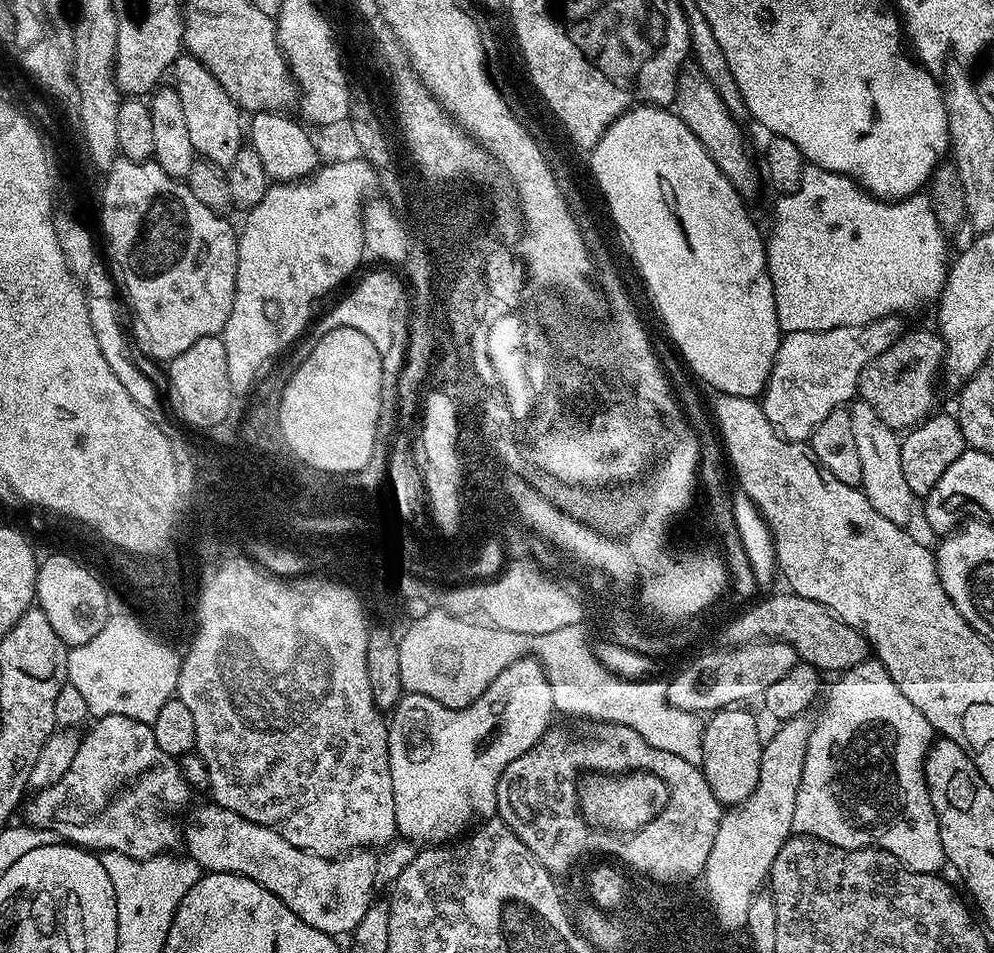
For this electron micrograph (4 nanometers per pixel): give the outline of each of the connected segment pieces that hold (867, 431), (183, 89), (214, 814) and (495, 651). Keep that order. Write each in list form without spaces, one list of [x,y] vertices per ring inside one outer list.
[[[857,399],[848,408],[850,422],[853,423],[854,442],[858,445],[858,454],[862,457],[862,491],[868,495],[868,501],[882,518],[890,518],[890,522],[908,526],[912,515],[917,515],[918,498],[906,486],[906,477],[902,474],[902,454],[900,453],[901,437],[882,418],[878,418],[878,410],[870,406],[870,402]]]
[[[177,56],[170,72],[171,75],[176,75],[174,87],[182,100],[182,109],[186,114],[186,125],[195,155],[221,170],[226,170],[234,162],[238,150],[246,144],[245,129],[240,129],[241,109],[236,107],[226,90],[222,90],[222,86],[210,74],[210,70],[206,70],[206,66],[202,66],[202,62],[198,62],[193,56]]]
[[[215,802],[207,803],[201,808],[193,807],[188,825],[183,825],[182,828],[182,844],[183,847],[188,847],[187,855],[194,863],[199,864],[205,873],[233,872],[258,882],[263,888],[270,890],[270,894],[277,896],[287,908],[294,910],[294,914],[298,914],[298,918],[302,918],[306,926],[314,926],[314,930],[322,930],[327,936],[347,937],[356,931],[358,922],[362,922],[366,910],[374,902],[375,896],[372,895],[376,892],[376,879],[384,868],[375,851],[357,850],[339,858],[315,856],[312,852],[290,846],[290,842],[286,842],[286,838],[282,838],[282,834],[272,828],[250,822],[230,810],[221,808]]]
[[[432,610],[426,618],[413,620],[407,626],[408,633],[399,637],[400,673],[405,693],[417,692],[429,696],[434,698],[434,702],[442,702],[442,706],[447,708],[465,708],[478,698],[478,694],[482,694],[482,690],[486,690],[488,683],[498,678],[498,674],[502,674],[502,670],[506,670],[506,666],[510,666],[525,655],[529,651],[528,644],[532,644],[531,651],[543,664],[548,681],[552,683],[552,698],[557,709],[562,708],[578,716],[602,718],[601,720],[609,723],[626,724],[638,730],[638,734],[642,734],[642,738],[646,738],[646,742],[650,742],[650,746],[658,750],[670,750],[670,754],[678,754],[678,758],[686,758],[693,762],[702,761],[705,721],[698,718],[697,713],[672,708],[668,704],[664,680],[625,679],[611,672],[595,657],[593,645],[580,624],[562,626],[561,629],[533,636],[529,640],[529,637],[521,633],[492,628],[489,624],[479,623],[472,618],[463,620],[443,610]]]

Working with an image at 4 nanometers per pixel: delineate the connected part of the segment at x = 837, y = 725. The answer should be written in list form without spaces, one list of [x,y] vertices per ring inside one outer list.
[[[869,658],[856,668],[850,668],[839,677],[840,680],[832,688],[832,693],[828,696],[828,701],[824,704],[824,713],[820,717],[815,717],[810,734],[810,742],[806,748],[806,762],[802,766],[802,782],[798,790],[798,798],[794,806],[793,829],[797,833],[817,836],[820,840],[827,840],[828,843],[843,848],[880,848],[883,852],[894,854],[908,868],[916,872],[935,872],[939,873],[940,863],[945,863],[946,857],[942,850],[942,838],[940,837],[940,827],[936,817],[936,808],[930,802],[928,793],[928,783],[924,780],[924,759],[928,756],[928,749],[934,743],[934,729],[931,722],[923,716],[902,694],[902,690],[896,684],[896,680],[890,676],[883,664],[875,659]]]

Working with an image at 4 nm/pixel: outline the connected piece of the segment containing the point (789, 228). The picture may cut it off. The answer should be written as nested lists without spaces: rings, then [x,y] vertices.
[[[808,166],[798,190],[781,195],[779,199],[766,251],[774,306],[784,332],[821,332],[838,326],[873,324],[887,316],[904,314],[907,308],[923,300],[931,301],[943,288],[950,267],[950,256],[944,253],[946,232],[940,227],[938,218],[934,218],[932,202],[927,195],[906,196],[889,202],[865,192],[849,176]]]

